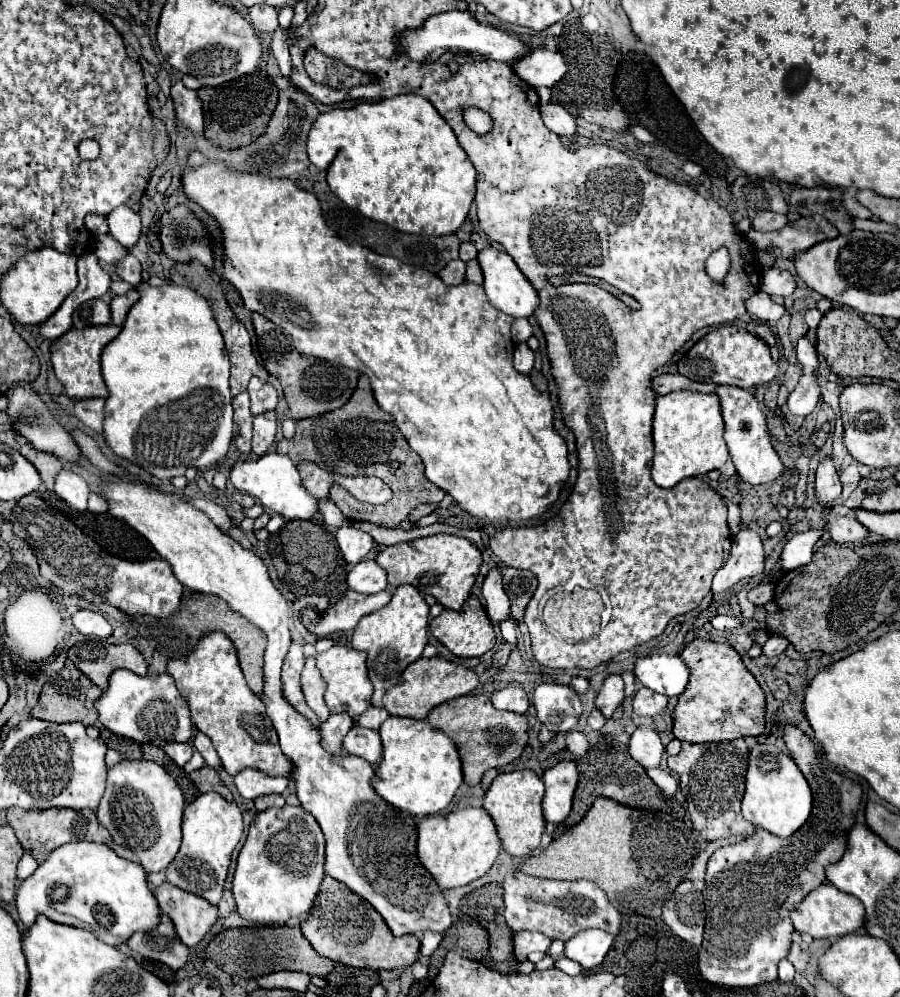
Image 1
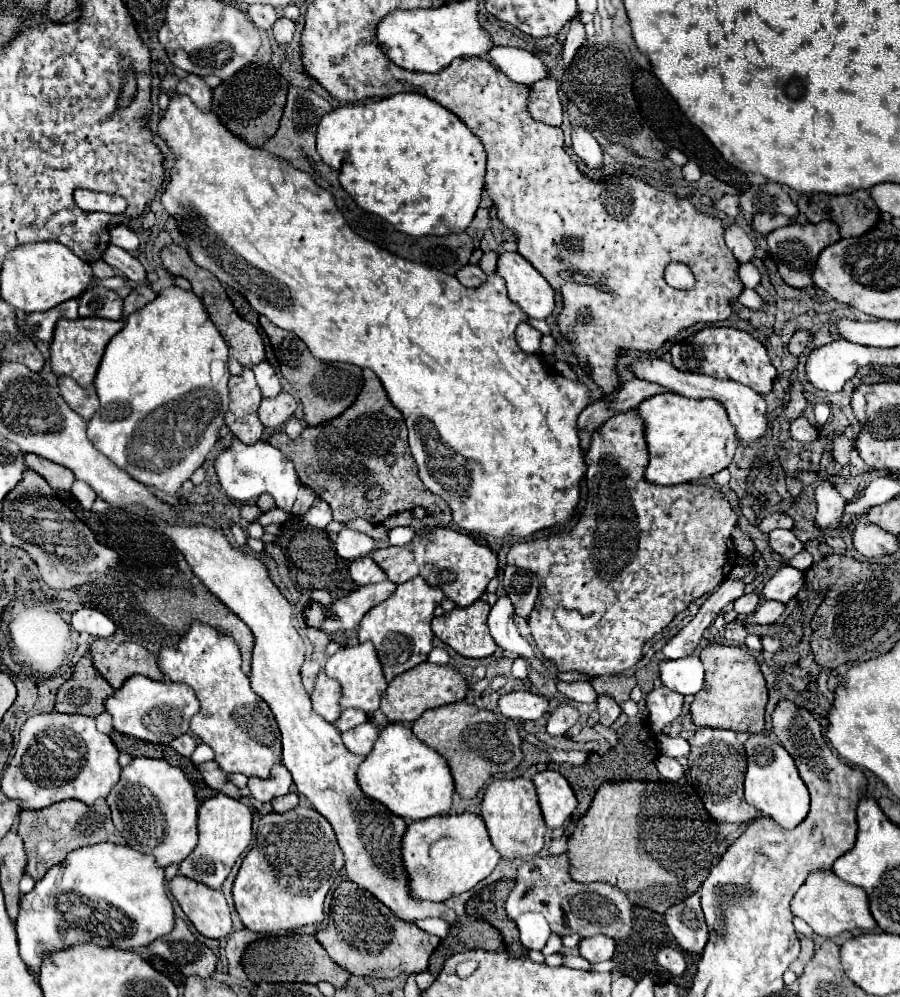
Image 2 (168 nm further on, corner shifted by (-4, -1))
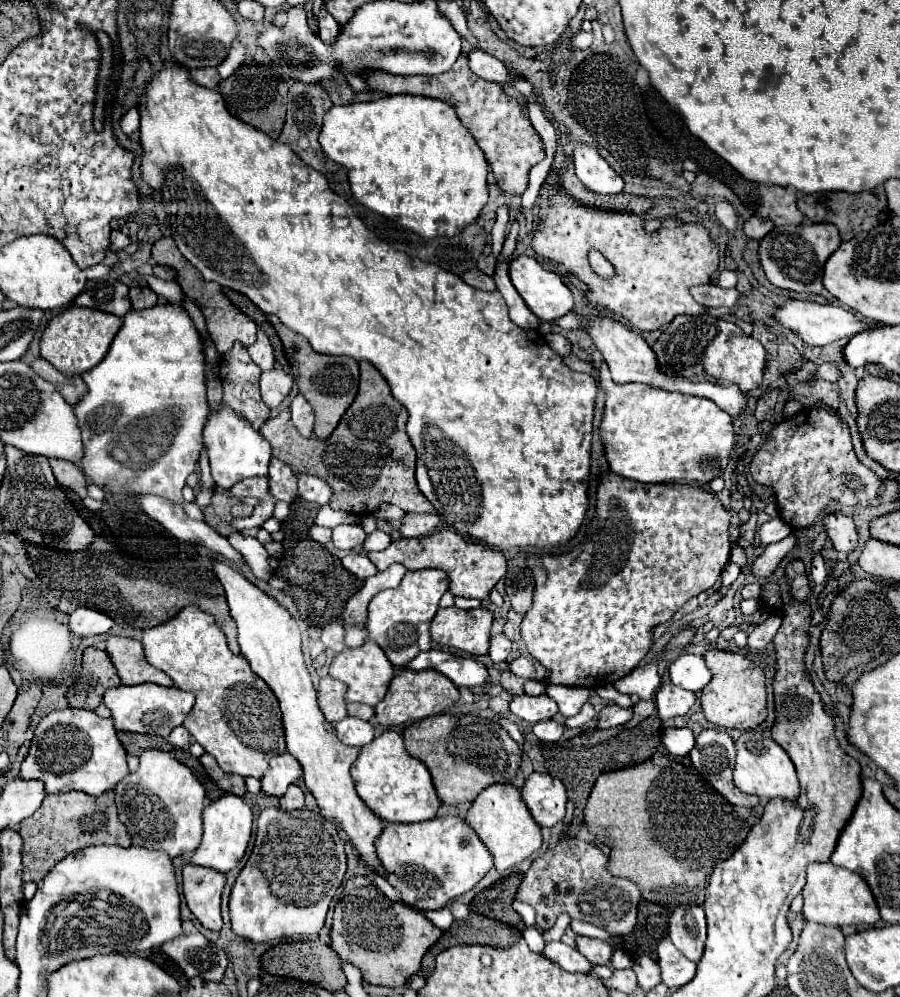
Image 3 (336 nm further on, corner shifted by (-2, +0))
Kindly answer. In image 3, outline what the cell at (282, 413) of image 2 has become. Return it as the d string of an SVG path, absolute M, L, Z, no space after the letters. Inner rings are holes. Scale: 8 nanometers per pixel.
M282 367L264 371L260 377L260 391L262 391L264 403L270 409L276 409L290 395L292 383L294 383L294 377L290 373L286 373Z

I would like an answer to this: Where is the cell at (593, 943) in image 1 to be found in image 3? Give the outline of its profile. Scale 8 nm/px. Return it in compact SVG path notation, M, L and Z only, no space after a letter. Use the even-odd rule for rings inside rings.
M576 937L576 949L592 963L592 965L608 965L612 959L612 947L606 941L590 939L590 937Z

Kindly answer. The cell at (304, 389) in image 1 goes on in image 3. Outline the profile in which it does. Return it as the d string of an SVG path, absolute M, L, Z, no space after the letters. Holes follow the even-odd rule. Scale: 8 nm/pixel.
M270 315L268 319L276 327L280 339L282 339L282 345L284 345L284 351L288 355L288 361L292 357L292 373L296 377L300 393L306 399L310 399L310 403L314 407L314 413L316 413L314 435L318 439L328 439L330 433L334 431L334 427L338 425L338 421L342 419L342 415L346 413L346 409L352 405L356 393L358 393L358 379L360 379L358 361L354 361L354 359L350 359L346 355L314 353L310 343L302 335L294 333L286 325L282 325L282 321L276 315Z

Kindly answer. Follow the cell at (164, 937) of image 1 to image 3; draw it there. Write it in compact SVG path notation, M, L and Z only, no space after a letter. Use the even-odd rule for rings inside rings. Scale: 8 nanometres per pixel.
M184 921L184 933L162 945L162 951L170 955L186 973L186 977L202 977L206 981L222 981L228 967L228 955L224 949L216 949L192 921Z

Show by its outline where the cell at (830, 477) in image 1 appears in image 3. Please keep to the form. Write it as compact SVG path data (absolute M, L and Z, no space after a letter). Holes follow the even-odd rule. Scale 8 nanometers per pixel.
M828 515L826 519L828 537L836 551L852 553L858 547L858 527L846 515Z

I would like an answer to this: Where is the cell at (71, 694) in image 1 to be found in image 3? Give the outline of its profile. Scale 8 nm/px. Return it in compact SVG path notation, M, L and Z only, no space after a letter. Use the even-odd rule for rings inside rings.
M88 647L82 657L82 671L76 683L68 689L70 707L96 709L102 703L106 689L118 687L120 677L116 667L110 663L110 655L104 649Z

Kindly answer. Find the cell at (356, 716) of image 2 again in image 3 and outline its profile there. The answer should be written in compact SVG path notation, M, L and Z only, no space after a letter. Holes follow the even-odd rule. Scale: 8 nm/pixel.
M348 703L348 715L368 721L374 715L374 709L370 705L362 705L362 703Z

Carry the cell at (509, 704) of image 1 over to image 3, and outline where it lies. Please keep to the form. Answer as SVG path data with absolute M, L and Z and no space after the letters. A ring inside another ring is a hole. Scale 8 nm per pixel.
M520 695L520 697L512 697L510 711L528 723L538 723L538 721L546 721L546 719L556 717L558 705L548 695L540 695L540 697Z

